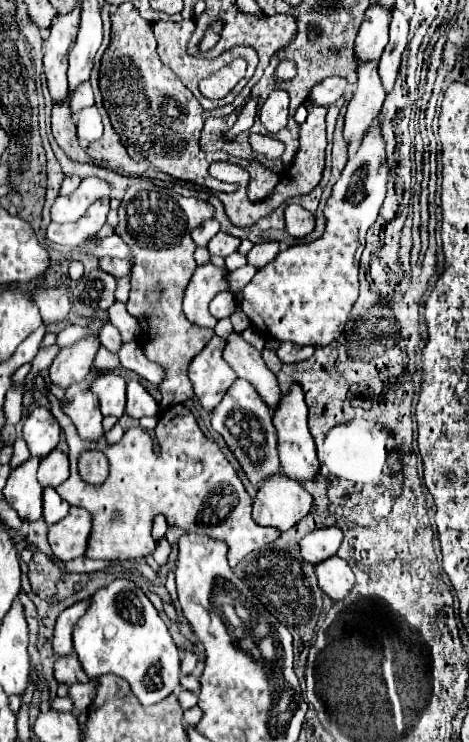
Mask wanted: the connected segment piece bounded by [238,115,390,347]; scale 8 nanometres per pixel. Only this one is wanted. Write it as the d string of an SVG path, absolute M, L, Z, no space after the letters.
M378 115L378 119L374 121L374 125L364 133L358 151L348 159L348 163L346 163L340 179L334 183L332 197L328 199L326 209L324 209L324 215L326 215L326 231L324 231L324 235L322 235L320 239L312 241L312 243L292 245L292 247L288 247L286 251L280 251L280 253L274 257L274 261L270 261L268 265L260 267L260 269L256 271L254 279L252 279L246 287L242 287L238 305L240 305L240 309L246 313L246 317L250 319L252 327L258 329L258 333L266 333L266 335L270 335L270 337L274 337L274 339L278 339L278 341L290 341L290 343L296 343L296 345L312 345L312 347L328 345L328 343L332 343L334 339L340 337L340 333L342 333L342 329L344 329L344 325L346 325L346 321L348 321L348 317L350 317L350 309L352 309L352 305L354 305L354 301L356 301L356 297L358 297L358 249L360 249L360 233L366 235L368 227L370 227L370 225L376 221L376 217L378 217L378 211L380 211L382 201L384 201L384 195L386 195L388 171L390 171L390 167L388 167L388 161L386 161L386 141L384 141L384 137L382 137L382 115Z

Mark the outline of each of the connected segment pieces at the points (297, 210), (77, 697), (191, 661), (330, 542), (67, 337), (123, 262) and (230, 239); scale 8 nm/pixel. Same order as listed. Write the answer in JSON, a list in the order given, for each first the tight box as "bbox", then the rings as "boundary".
[{"bbox":[286,203,314,239],"boundary":[[[294,203],[286,207],[286,231],[292,237],[302,239],[308,233],[312,233],[312,229],[314,229],[314,215],[310,211]]]},{"bbox":[70,679,98,713],"boundary":[[[90,679],[88,683],[74,683],[72,687],[70,687],[70,697],[72,697],[72,701],[74,701],[74,707],[80,711],[80,713],[88,713],[88,707],[90,707],[90,703],[92,703],[92,699],[94,699],[94,687],[96,687],[96,681],[98,679]]]},{"bbox":[180,651,198,675],"boundary":[[[186,651],[186,653],[184,653],[184,657],[182,657],[180,673],[182,673],[182,675],[188,675],[188,673],[192,673],[192,671],[194,671],[194,667],[196,667],[196,661],[198,661],[196,653],[192,653],[192,651]]]},{"bbox":[300,527,342,565],"boundary":[[[326,527],[326,529],[318,529],[308,533],[308,537],[304,537],[300,541],[300,551],[302,557],[314,565],[318,565],[320,561],[326,561],[328,557],[336,555],[340,545],[342,545],[342,531],[338,527]]]},{"bbox":[56,325,84,347],"boundary":[[[66,325],[56,337],[56,345],[58,347],[68,347],[68,345],[76,343],[80,337],[84,337],[84,327],[80,327],[80,325]]]},{"bbox":[100,257,132,279],"boundary":[[[104,257],[100,259],[100,267],[108,273],[112,273],[116,279],[120,277],[128,277],[130,269],[132,269],[132,261],[130,259],[112,259],[112,257]]]},{"bbox":[208,233,240,257],"boundary":[[[216,233],[212,237],[212,241],[208,243],[208,251],[210,255],[220,255],[220,257],[226,257],[226,255],[232,255],[234,251],[238,251],[240,247],[240,239],[234,237],[234,235],[228,235],[228,233]]]}]

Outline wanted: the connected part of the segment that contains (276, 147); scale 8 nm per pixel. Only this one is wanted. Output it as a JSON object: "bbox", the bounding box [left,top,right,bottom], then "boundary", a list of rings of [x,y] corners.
{"bbox":[250,135,284,159],"boundary":[[[250,135],[250,145],[256,153],[268,159],[278,159],[284,153],[284,145],[268,135]]]}

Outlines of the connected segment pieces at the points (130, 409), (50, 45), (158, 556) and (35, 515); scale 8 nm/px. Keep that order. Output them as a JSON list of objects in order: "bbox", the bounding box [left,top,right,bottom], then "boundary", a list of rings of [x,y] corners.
[{"bbox":[126,381,158,419],"boundary":[[[128,381],[128,403],[126,403],[126,413],[132,419],[140,419],[144,415],[156,415],[158,413],[158,403],[154,397],[140,385],[140,381]]]},{"bbox":[42,5,80,103],"boundary":[[[74,5],[70,13],[56,17],[56,25],[52,25],[52,33],[46,39],[42,61],[52,103],[64,103],[68,97],[68,85],[66,85],[68,51],[76,43],[78,29],[80,29],[80,7]]]},{"bbox":[154,539,170,565],"boundary":[[[164,539],[164,541],[158,541],[158,543],[156,543],[156,551],[154,551],[156,563],[158,563],[158,565],[166,565],[168,555],[170,555],[170,545],[168,545],[168,541],[166,541],[166,539]]]},{"bbox":[4,457,42,521],"boundary":[[[30,457],[12,469],[4,487],[6,501],[18,511],[22,521],[38,521],[42,517],[42,485],[36,479],[38,457]]]}]

